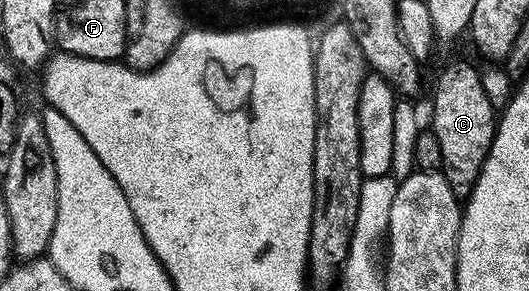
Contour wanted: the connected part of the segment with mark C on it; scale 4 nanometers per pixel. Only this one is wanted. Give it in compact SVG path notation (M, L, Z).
M450 62L446 71L438 78L438 87L434 90L434 123L432 129L436 140L440 140L440 156L442 157L441 173L448 180L452 192L460 200L469 198L474 191L476 180L484 168L484 160L492 148L492 140L496 129L496 113L484 92L483 75L479 67L470 62Z

